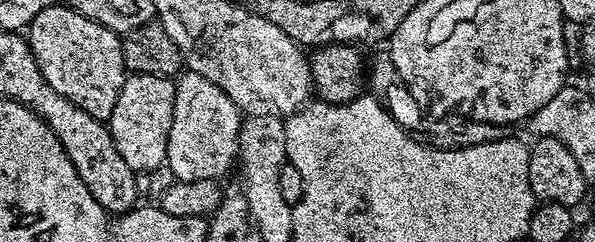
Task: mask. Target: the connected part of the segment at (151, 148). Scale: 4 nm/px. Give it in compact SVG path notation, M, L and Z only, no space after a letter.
M130 74L116 96L116 108L108 123L116 152L124 156L124 164L134 171L160 168L168 152L168 132L172 128L172 112L176 104L175 79L151 74Z

